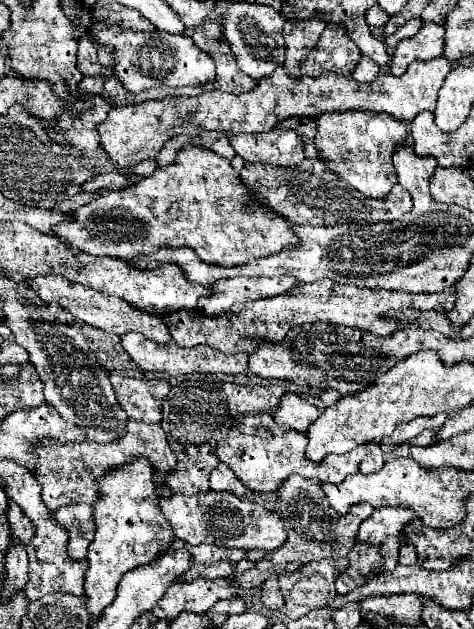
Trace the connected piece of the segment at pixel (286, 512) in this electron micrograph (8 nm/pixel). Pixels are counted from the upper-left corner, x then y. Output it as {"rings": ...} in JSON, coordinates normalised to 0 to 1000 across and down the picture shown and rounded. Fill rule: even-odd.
{"rings":[[[612,757],[608,763],[595,763],[586,773],[586,792],[582,792],[582,811],[603,836],[608,859],[586,874],[565,878],[561,890],[540,893],[527,906],[511,911],[496,909],[489,922],[502,925],[502,936],[525,936],[549,932],[565,916],[574,913],[599,913],[624,906],[633,897],[675,890],[675,887],[717,887],[738,878],[738,871],[751,865],[751,846],[764,827],[772,827],[785,817],[781,801],[743,801],[738,814],[717,820],[688,795],[688,785],[679,779],[679,766],[650,763],[637,757]]]}

